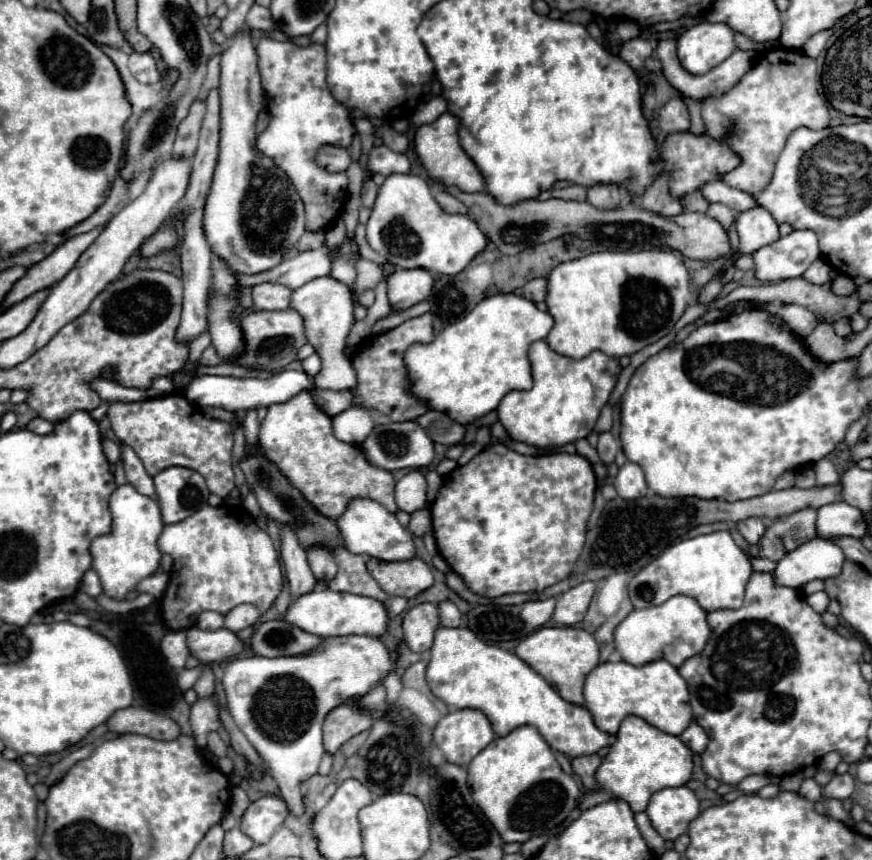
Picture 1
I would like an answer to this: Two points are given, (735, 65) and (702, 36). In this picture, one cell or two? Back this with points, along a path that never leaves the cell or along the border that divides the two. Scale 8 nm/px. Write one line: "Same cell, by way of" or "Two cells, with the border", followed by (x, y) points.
Two cells, with the border (676, 40), (679, 61), (683, 69), (693, 75), (707, 73), (713, 67), (717, 67), (725, 59), (728, 59), (738, 49)

